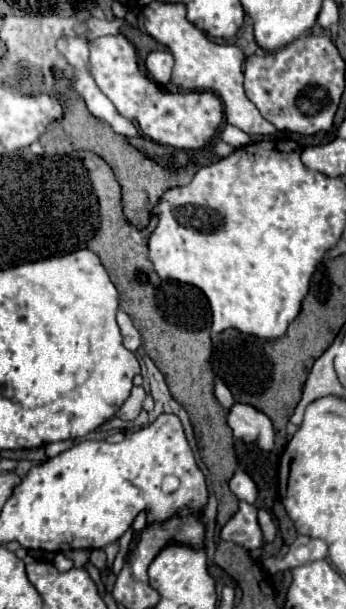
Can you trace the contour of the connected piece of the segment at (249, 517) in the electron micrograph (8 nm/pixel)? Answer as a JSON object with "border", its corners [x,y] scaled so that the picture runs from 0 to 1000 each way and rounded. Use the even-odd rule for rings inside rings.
{"border":[[[694,823],[694,833],[676,849],[642,865],[636,882],[653,888],[676,888],[711,901],[746,901],[763,885],[740,856],[740,833],[717,829],[711,823]]]}

